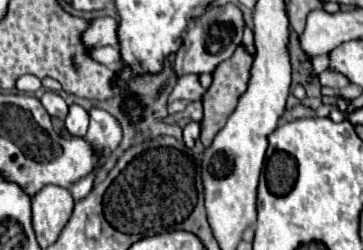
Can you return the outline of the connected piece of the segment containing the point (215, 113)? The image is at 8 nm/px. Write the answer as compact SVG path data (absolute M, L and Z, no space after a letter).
M239 45L239 51L227 61L223 61L213 75L213 83L203 95L203 107L205 115L201 121L201 143L207 147L215 133L223 129L223 123L227 123L229 115L235 111L239 97L247 91L249 83L249 69L251 69L251 55L245 51L243 45Z

